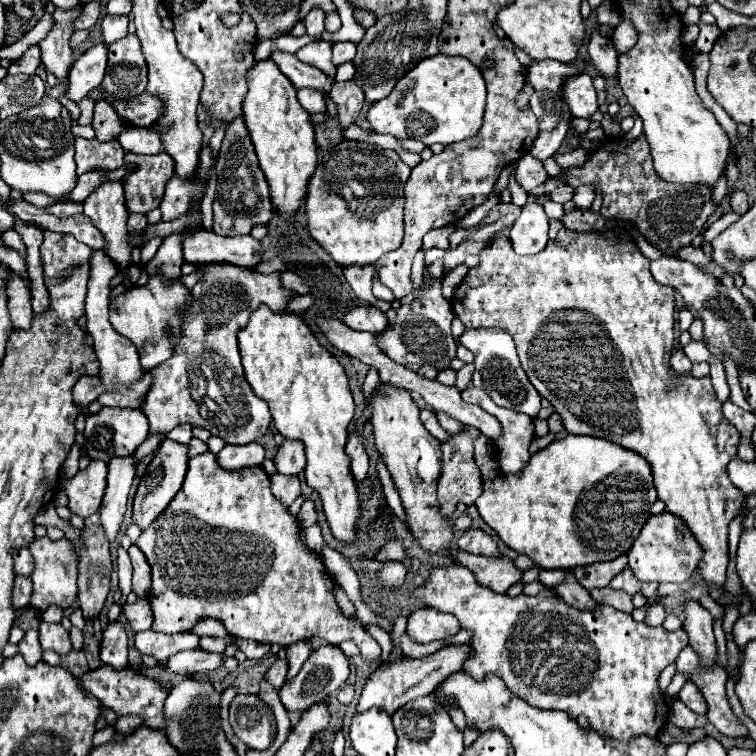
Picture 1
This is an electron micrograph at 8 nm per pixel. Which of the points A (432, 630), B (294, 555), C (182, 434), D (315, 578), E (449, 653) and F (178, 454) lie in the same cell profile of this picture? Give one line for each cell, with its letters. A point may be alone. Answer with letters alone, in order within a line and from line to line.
A
B D
C
E
F

